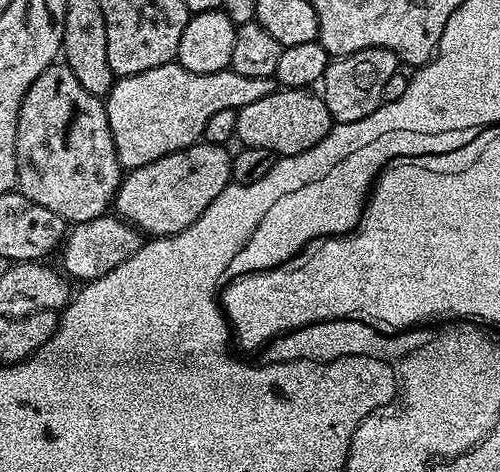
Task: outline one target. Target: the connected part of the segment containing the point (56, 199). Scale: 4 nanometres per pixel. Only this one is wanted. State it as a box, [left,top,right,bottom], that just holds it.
[16,63,124,223]

